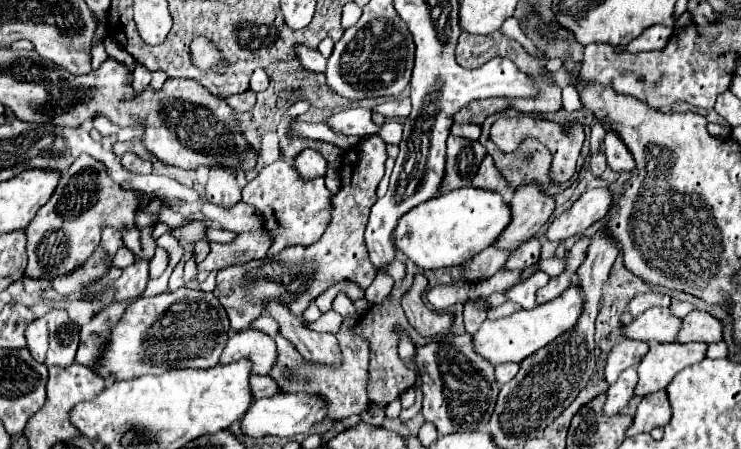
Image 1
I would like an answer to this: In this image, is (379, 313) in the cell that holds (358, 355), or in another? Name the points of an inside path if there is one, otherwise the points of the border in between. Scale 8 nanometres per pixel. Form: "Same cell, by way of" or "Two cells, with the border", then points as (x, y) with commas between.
Two cells, with the border (359, 317), (356, 327), (353, 327), (353, 333), (357, 334), (357, 337), (364, 338), (369, 344), (369, 376), (367, 383), (369, 405)

